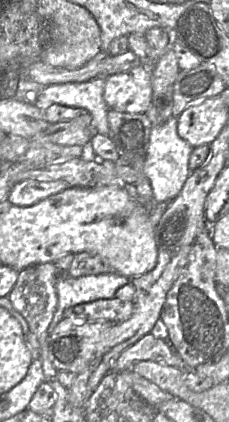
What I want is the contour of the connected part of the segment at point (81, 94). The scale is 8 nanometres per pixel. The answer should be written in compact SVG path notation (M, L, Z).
M96 77L84 82L48 85L40 89L35 106L51 104L86 109L91 115L94 132L108 135L107 113L110 110L103 98L105 78Z

